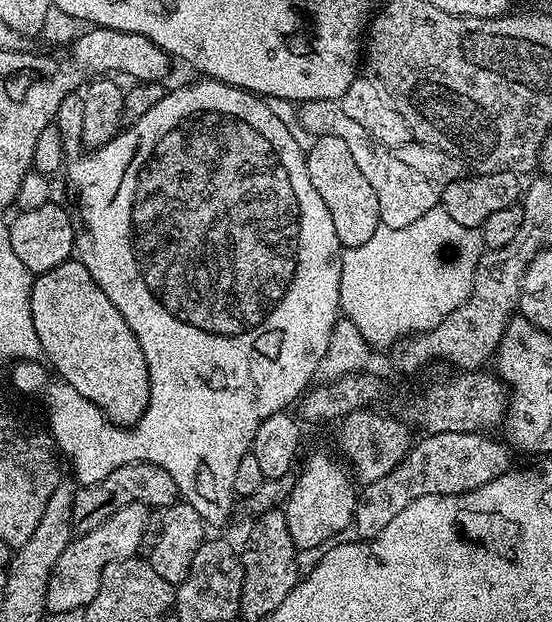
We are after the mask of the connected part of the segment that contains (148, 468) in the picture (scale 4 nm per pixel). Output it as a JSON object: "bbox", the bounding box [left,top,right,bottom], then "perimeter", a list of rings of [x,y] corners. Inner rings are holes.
{"bbox":[72,462,178,535],"perimeter":[[[135,462],[134,464],[122,464],[110,472],[110,476],[105,476],[103,480],[98,480],[98,484],[80,486],[74,496],[72,505],[72,529],[77,535],[90,532],[98,528],[114,512],[126,508],[126,504],[142,504],[149,508],[163,508],[171,506],[177,501],[178,491],[170,472],[158,468],[149,462]]]}

